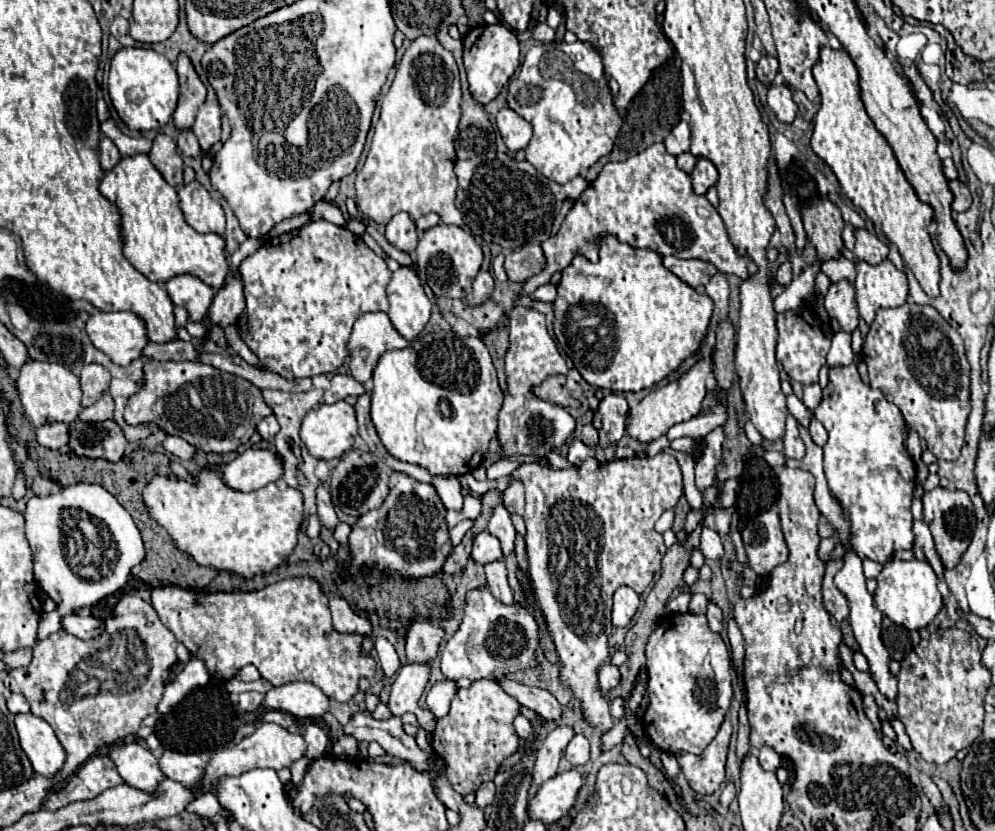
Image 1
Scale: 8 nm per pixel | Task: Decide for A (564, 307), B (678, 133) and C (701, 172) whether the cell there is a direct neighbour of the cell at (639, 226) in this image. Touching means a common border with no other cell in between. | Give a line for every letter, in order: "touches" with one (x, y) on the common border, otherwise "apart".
A: touches (635, 247)
B: touches (668, 151)
C: touches (693, 188)

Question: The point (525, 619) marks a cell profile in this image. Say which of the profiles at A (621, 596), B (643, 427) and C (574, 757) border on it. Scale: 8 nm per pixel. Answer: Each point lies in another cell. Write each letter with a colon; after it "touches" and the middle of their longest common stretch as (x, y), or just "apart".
A: apart
B: apart
C: apart

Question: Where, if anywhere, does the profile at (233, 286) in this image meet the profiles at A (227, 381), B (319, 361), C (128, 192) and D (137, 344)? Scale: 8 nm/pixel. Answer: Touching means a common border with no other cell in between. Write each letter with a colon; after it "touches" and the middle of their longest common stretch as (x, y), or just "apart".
A: apart
B: touches (243, 295)
C: touches (224, 282)
D: apart

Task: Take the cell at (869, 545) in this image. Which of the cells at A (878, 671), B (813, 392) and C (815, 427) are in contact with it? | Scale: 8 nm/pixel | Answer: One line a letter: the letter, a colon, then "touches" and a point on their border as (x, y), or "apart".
A: touches (857, 554)
B: touches (819, 402)
C: touches (823, 427)

